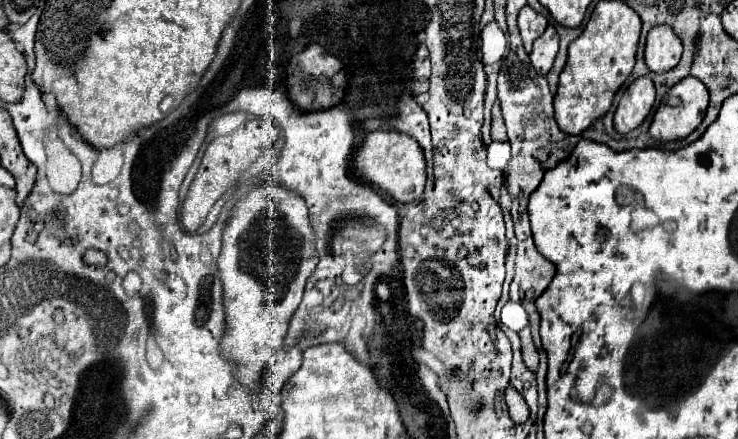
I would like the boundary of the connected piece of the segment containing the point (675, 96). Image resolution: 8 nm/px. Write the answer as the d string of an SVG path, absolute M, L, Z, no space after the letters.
M692 74L674 84L660 102L650 136L658 140L684 138L698 128L708 108L708 88Z

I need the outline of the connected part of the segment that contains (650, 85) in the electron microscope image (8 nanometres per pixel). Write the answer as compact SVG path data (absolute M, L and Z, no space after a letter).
M646 76L636 78L626 92L620 98L620 104L616 108L614 114L614 124L616 130L620 134L628 134L630 130L638 128L644 118L648 116L648 112L652 110L656 100L656 90L654 90L654 82Z

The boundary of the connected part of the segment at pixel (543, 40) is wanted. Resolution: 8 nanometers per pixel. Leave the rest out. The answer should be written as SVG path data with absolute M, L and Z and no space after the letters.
M548 26L546 32L534 40L534 50L530 52L530 60L536 72L546 76L546 72L554 64L556 54L558 54L558 32L554 26Z

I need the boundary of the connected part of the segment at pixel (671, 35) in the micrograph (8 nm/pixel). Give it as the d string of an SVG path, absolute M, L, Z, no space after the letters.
M656 26L646 38L646 64L652 72L666 72L678 64L682 42L670 26Z

